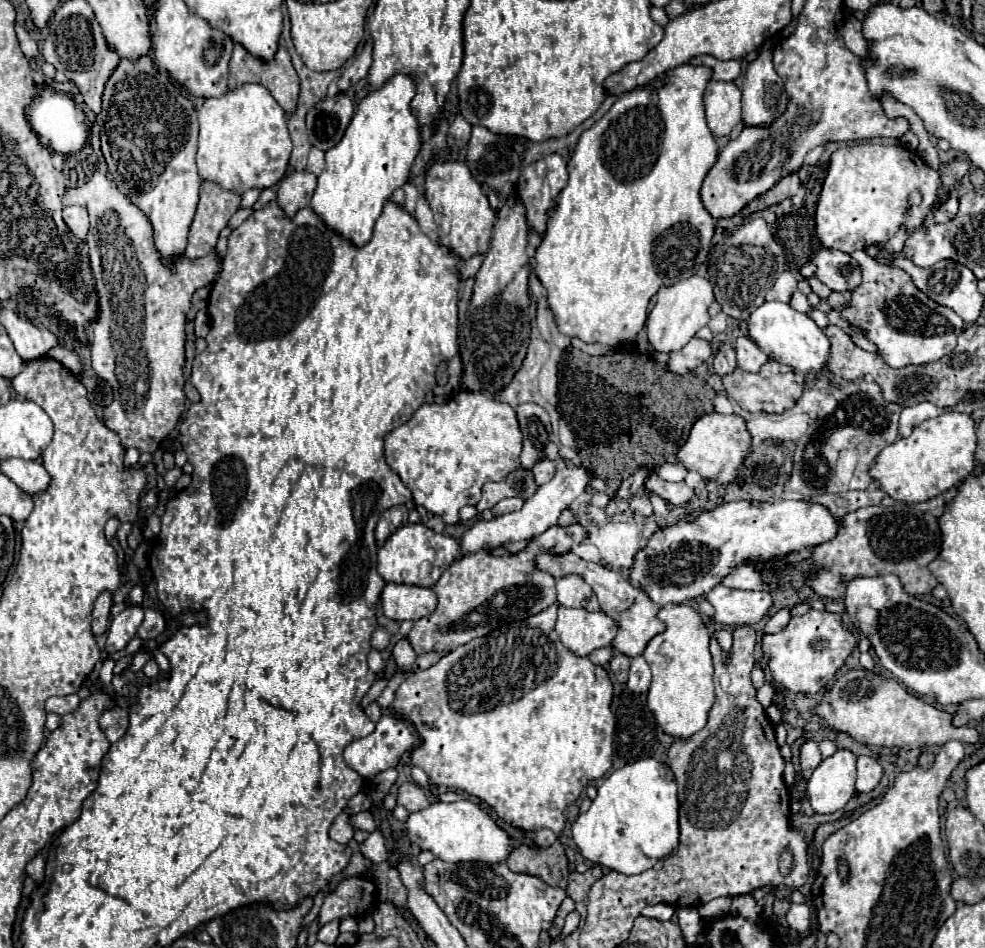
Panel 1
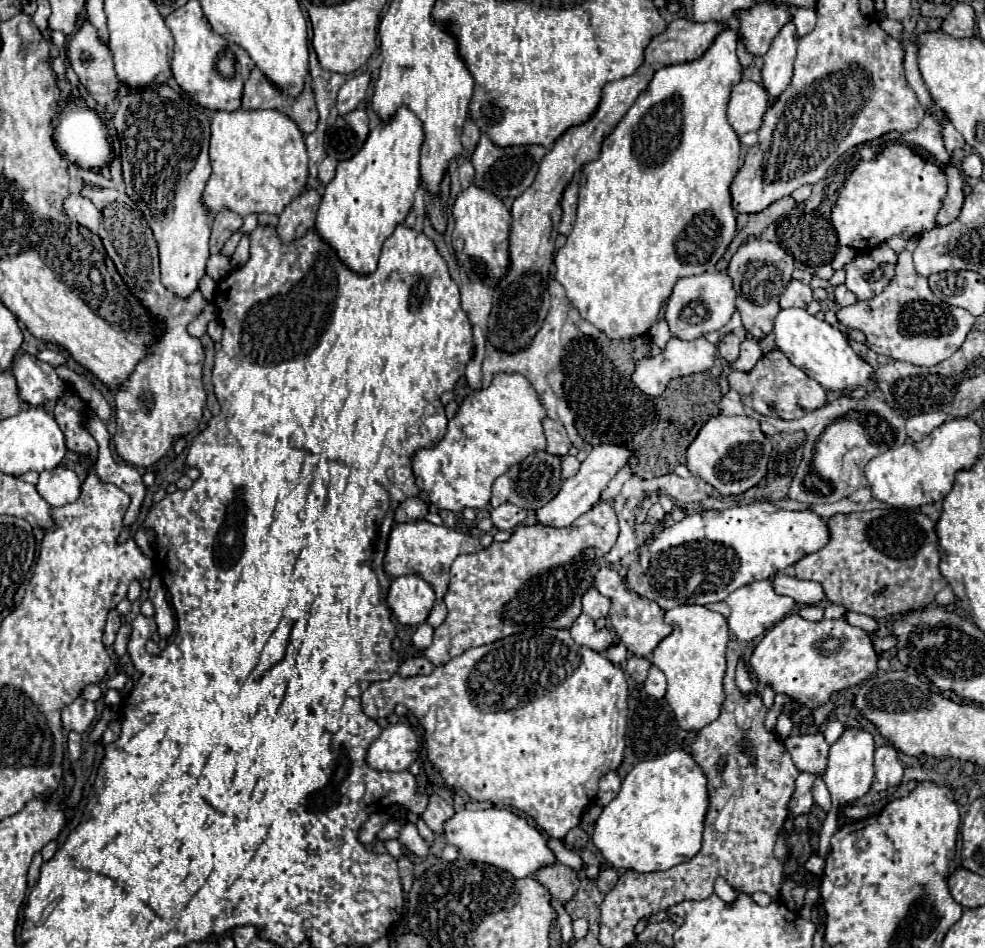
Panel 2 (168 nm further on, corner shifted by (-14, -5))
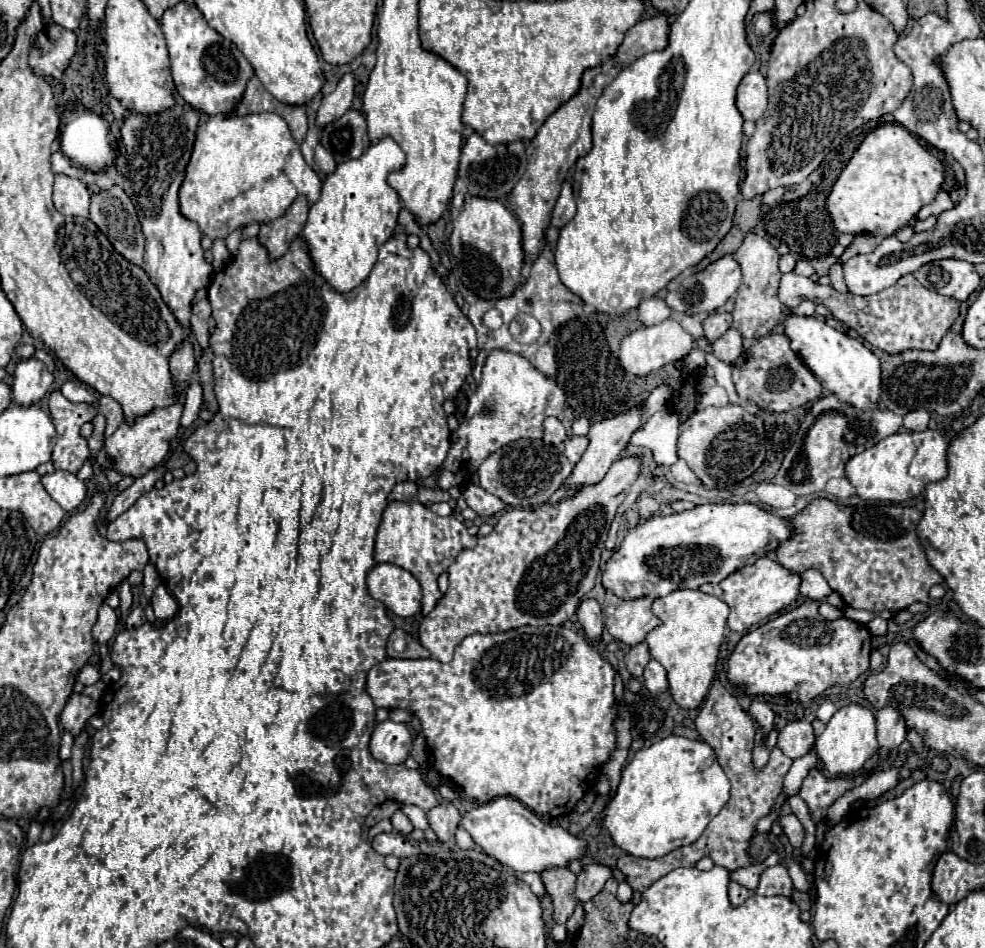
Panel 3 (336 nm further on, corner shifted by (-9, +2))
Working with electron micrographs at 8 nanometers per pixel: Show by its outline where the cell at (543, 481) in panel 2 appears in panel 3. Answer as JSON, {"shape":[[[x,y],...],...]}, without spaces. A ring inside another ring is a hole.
{"shape":[[[515,440],[493,452],[477,470],[479,486],[497,498],[501,498],[505,504],[515,508],[531,508],[545,504],[555,490],[563,486],[563,482],[571,476],[573,464],[565,458],[561,450],[557,450],[551,444],[545,444],[543,440]]]}

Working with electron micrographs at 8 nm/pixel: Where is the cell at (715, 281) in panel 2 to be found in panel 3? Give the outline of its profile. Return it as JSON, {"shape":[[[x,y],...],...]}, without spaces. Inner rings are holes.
{"shape":[[[727,254],[727,256],[719,258],[719,260],[715,260],[713,264],[709,264],[703,272],[697,272],[697,274],[691,274],[689,278],[685,278],[681,290],[669,292],[665,302],[669,304],[671,310],[683,312],[683,314],[695,314],[695,312],[711,314],[719,306],[723,306],[729,296],[735,294],[739,284],[741,284],[741,268],[739,268],[737,260],[733,258],[733,254]],[[687,296],[691,296],[691,300],[687,300]]]}

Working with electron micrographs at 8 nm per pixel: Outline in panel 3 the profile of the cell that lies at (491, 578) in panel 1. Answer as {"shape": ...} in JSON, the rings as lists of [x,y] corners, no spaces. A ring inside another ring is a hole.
{"shape":[[[625,456],[613,462],[605,478],[597,484],[581,486],[573,496],[559,500],[557,504],[541,504],[541,508],[507,510],[493,532],[485,538],[479,538],[473,550],[463,550],[459,558],[449,566],[449,590],[437,602],[437,606],[423,616],[419,626],[419,642],[431,652],[431,656],[439,662],[449,662],[453,658],[455,646],[479,632],[507,632],[511,628],[521,626],[545,626],[545,624],[563,624],[567,622],[575,610],[579,600],[595,586],[595,578],[599,574],[601,548],[607,540],[609,526],[617,514],[619,504],[625,500],[631,484],[641,474],[641,460],[637,456]],[[543,522],[541,530],[535,530],[533,524]]]}

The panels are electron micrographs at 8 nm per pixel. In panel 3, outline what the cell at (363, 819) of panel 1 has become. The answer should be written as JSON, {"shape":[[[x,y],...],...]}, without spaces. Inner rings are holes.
{"shape":[[[399,810],[399,812],[395,812],[393,816],[391,816],[391,824],[393,824],[393,828],[397,830],[397,832],[401,832],[401,834],[405,834],[405,836],[409,836],[411,832],[413,832],[413,824],[411,824],[411,820]]]}

